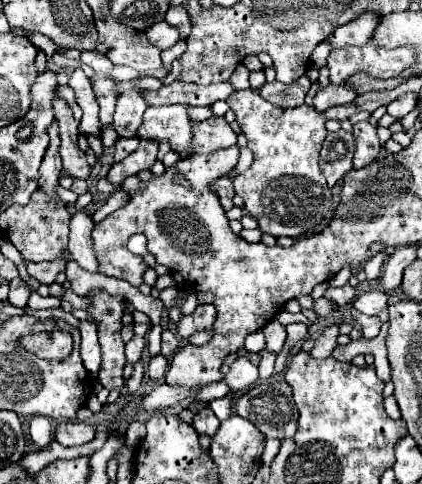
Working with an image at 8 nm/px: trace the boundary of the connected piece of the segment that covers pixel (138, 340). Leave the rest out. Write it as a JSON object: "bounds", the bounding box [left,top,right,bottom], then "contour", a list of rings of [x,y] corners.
{"bounds":[125,337,147,363],"contour":[[[133,337],[127,345],[125,345],[125,355],[127,355],[127,361],[129,363],[137,363],[141,359],[141,353],[143,349],[147,347],[147,341],[145,337]]]}

